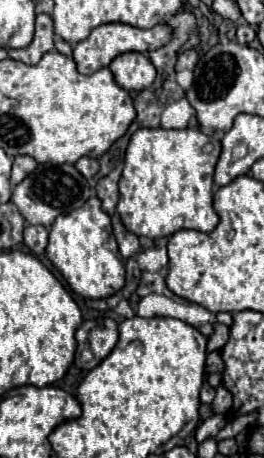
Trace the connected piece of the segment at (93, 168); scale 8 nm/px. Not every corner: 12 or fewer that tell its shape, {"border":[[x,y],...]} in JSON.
{"border":[[80,158],[74,166],[84,178],[98,172],[98,160]]}

